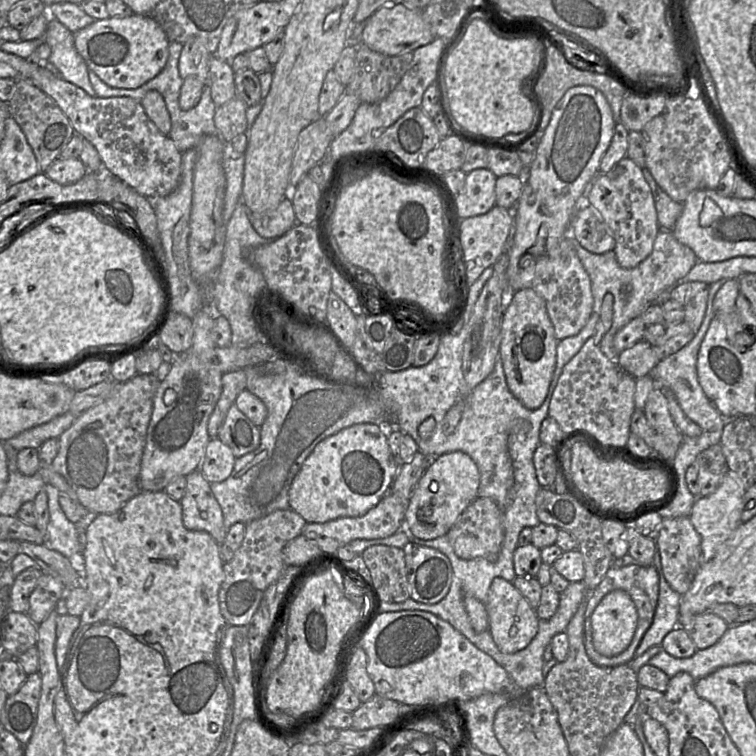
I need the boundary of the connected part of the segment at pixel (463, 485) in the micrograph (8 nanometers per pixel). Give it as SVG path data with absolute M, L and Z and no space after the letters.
M454 451L429 461L405 513L405 521L413 536L431 540L446 535L464 510L478 497L480 473L466 453Z

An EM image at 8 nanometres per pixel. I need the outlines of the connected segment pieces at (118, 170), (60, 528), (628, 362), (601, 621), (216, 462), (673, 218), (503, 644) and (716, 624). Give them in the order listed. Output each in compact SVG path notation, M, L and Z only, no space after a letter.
M37 64L30 82L52 98L69 119L76 134L88 140L97 150L103 166L138 194L155 199L167 196L178 186L181 175L181 153L174 142L162 134L146 115L141 101L129 97L90 97L84 90L53 74L45 64Z
M46 484L43 490L48 496L50 514L45 545L68 559L74 555L82 555L79 529L67 519L59 504L61 492L50 484Z
M645 339L626 348L617 358L621 368L634 378L648 375L658 361L653 345Z
M621 589L607 593L591 615L595 650L608 657L623 652L636 631L638 613L630 595Z
M210 439L199 470L210 483L226 480L234 469L236 457L219 439Z
M646 167L641 170L654 198L660 228L672 231L683 211L683 203L672 200L656 183L654 177Z
M495 577L485 603L489 616L489 631L498 648L504 653L515 653L525 648L538 632L539 618L527 599L512 582Z
M704 612L691 617L689 623L682 626L697 649L706 649L717 643L729 628L729 625L719 616Z

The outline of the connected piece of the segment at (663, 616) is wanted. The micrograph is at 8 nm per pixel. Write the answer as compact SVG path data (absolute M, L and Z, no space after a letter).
M656 546L652 564L659 576L659 595L652 623L641 639L634 657L642 655L654 645L661 645L664 637L679 624L681 595L673 590L665 579L660 553Z

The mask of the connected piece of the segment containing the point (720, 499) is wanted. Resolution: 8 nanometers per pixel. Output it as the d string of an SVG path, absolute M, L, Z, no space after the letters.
M728 471L714 493L696 497L689 518L700 536L701 564L713 558L719 546L742 523L741 515L744 508L745 491L746 488L741 480L733 472Z

